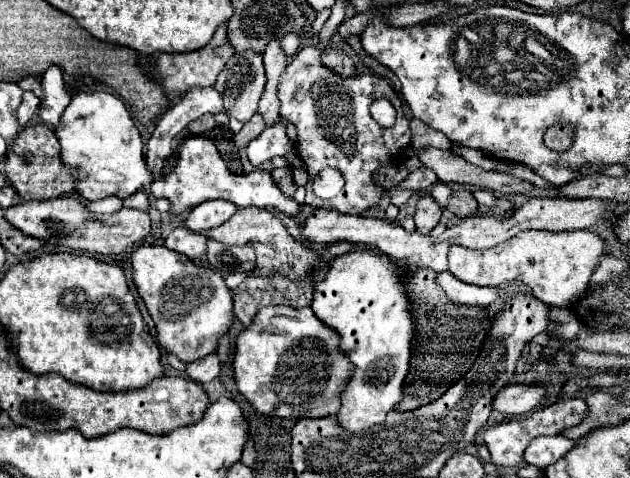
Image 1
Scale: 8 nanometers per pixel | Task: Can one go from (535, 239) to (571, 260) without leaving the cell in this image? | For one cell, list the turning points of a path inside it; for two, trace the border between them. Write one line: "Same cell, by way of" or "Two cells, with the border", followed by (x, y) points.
Same cell, by way of (570, 260)

